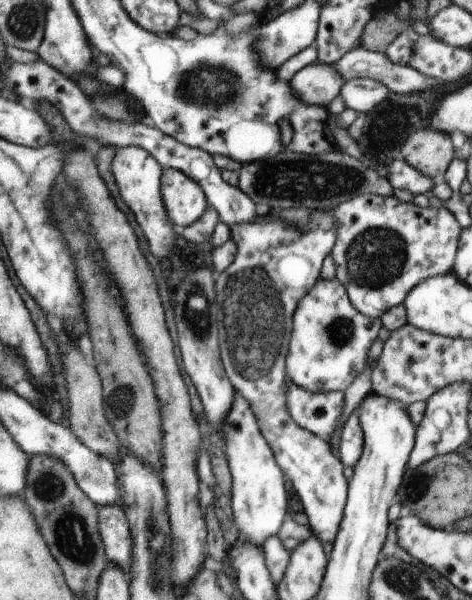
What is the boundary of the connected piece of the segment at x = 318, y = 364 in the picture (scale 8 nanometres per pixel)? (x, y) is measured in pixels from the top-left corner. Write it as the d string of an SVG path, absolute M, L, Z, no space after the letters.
M336 277L318 279L318 288L302 300L294 312L294 336L290 336L285 358L288 381L306 392L343 390L356 378L366 364L366 352L376 340L381 319L362 316L349 300L345 285Z

